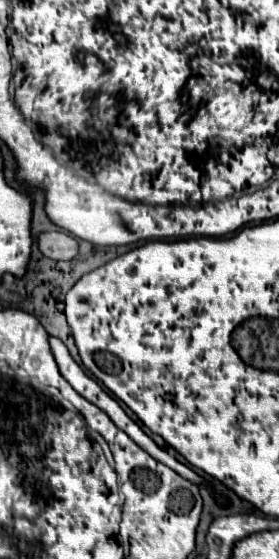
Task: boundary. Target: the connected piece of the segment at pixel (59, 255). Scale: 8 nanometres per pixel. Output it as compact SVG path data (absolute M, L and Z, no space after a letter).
M62 231L42 233L38 245L40 251L54 261L72 261L78 255L78 241Z

